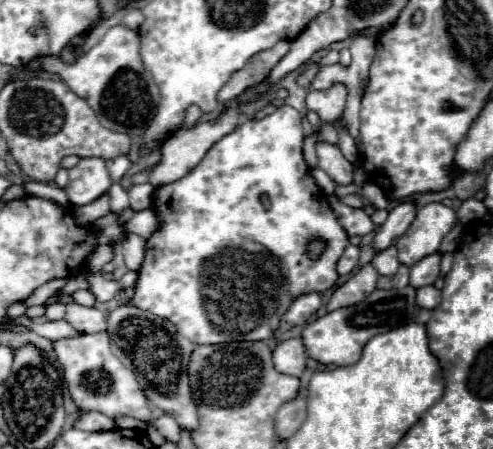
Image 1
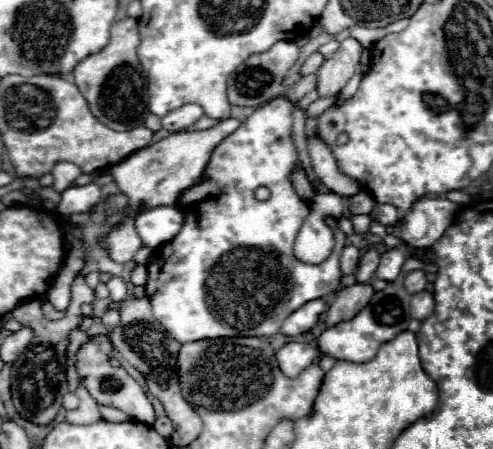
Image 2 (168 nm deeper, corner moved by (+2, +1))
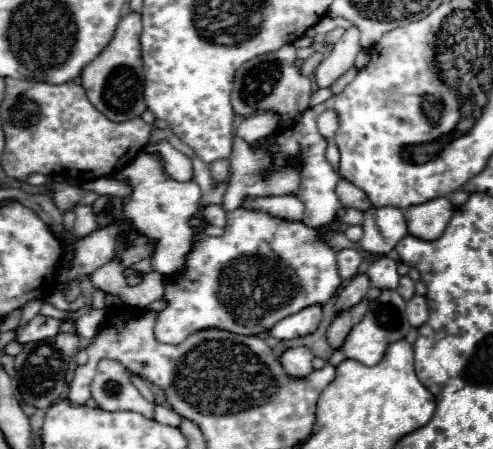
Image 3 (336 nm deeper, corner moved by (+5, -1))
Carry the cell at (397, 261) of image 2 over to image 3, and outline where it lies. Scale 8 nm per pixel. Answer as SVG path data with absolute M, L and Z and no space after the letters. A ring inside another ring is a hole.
M388 255L376 259L368 269L368 277L370 277L372 285L378 289L396 289L398 279L400 279L400 275L396 271L396 261Z

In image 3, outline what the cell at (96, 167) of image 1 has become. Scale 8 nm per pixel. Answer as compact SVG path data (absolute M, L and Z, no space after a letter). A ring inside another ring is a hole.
M76 205L74 213L76 213L74 235L88 235L88 231L94 231L98 227L94 211L90 205Z

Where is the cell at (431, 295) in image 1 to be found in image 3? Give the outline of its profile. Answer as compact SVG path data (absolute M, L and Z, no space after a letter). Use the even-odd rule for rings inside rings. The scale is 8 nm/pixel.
M414 295L406 306L406 317L410 321L410 325L420 327L428 321L428 307L426 307L426 299L420 295Z

